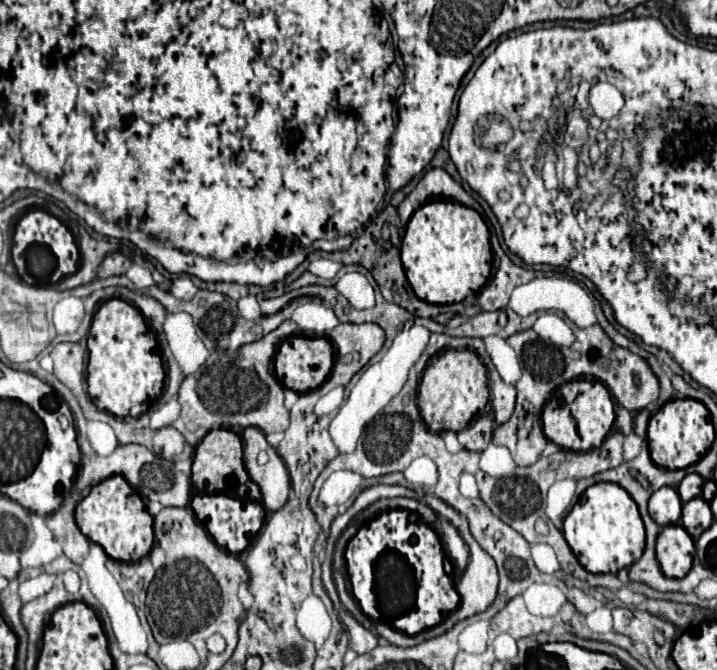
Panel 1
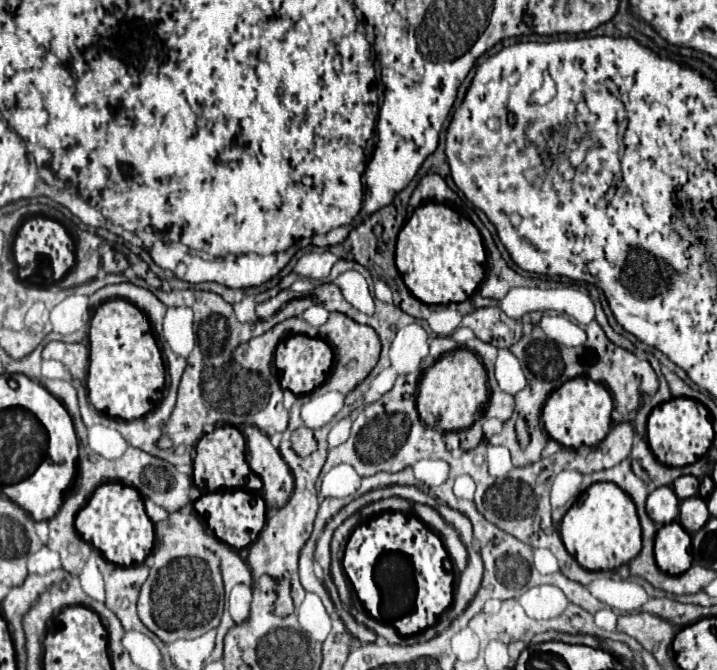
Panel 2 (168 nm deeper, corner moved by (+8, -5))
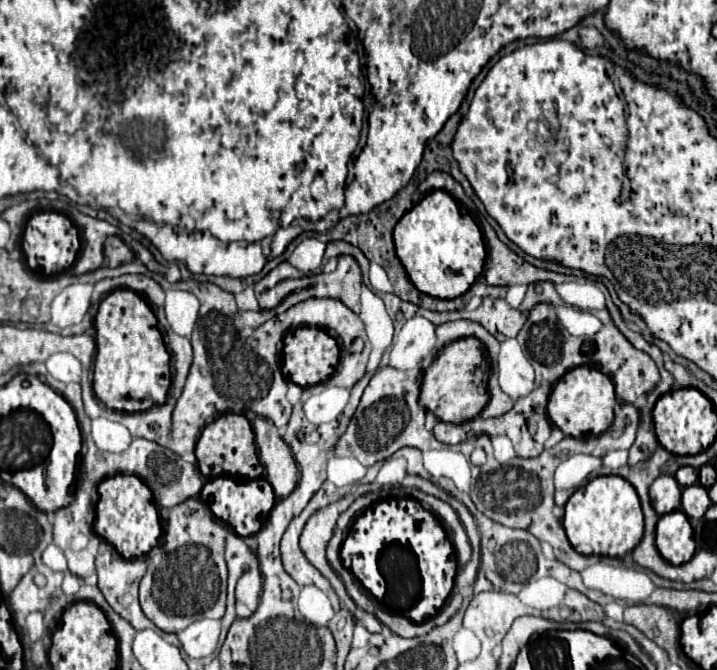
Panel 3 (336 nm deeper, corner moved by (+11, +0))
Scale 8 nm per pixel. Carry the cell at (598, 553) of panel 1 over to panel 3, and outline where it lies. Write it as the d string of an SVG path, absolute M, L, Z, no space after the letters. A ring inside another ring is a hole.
M597 477L569 497L563 525L571 545L579 553L623 557L631 553L643 537L643 511L639 495L635 487L623 477Z

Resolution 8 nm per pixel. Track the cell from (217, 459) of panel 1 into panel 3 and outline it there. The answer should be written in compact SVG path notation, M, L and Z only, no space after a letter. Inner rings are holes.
M225 413L211 421L195 447L195 455L199 461L199 469L207 479L215 479L221 475L245 475L249 479L257 479L263 475L263 465L257 457L257 447L255 447L255 435L251 429L251 423L245 415L237 413Z

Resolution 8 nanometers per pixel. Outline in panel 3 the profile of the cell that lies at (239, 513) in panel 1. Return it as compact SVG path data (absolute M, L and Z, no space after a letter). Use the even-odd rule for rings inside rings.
M217 477L207 481L207 485L201 491L201 499L209 503L211 511L221 519L227 521L237 535L249 537L255 535L263 523L269 517L269 511L275 505L275 493L271 483L261 477L261 479L245 479L245 477Z

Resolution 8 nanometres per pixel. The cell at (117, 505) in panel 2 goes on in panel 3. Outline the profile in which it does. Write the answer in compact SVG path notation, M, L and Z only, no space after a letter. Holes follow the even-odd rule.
M115 475L99 485L99 503L95 517L95 531L111 543L125 559L147 555L163 535L161 517L153 501L151 489L135 475Z

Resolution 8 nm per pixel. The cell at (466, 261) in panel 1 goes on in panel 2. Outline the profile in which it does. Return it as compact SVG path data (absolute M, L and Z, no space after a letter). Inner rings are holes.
M422 204L404 224L396 242L396 266L404 284L424 304L468 300L486 272L486 250L476 226L444 204Z

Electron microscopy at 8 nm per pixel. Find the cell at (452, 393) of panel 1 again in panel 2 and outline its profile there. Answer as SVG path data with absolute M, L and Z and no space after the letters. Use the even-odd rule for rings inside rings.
M458 348L454 352L444 354L432 368L422 374L418 384L416 408L420 418L440 430L464 430L472 426L482 416L482 406L488 400L488 386L486 386L486 370L480 364L478 356L468 348Z

